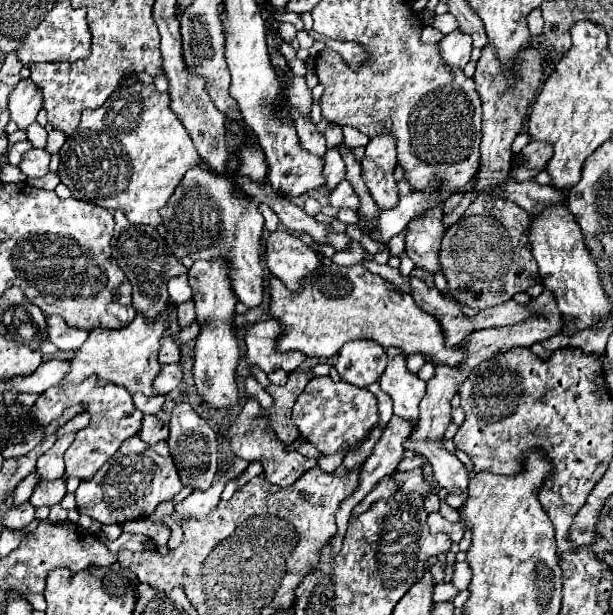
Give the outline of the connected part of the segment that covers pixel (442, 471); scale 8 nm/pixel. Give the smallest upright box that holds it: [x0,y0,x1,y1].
[404,439,470,495]

